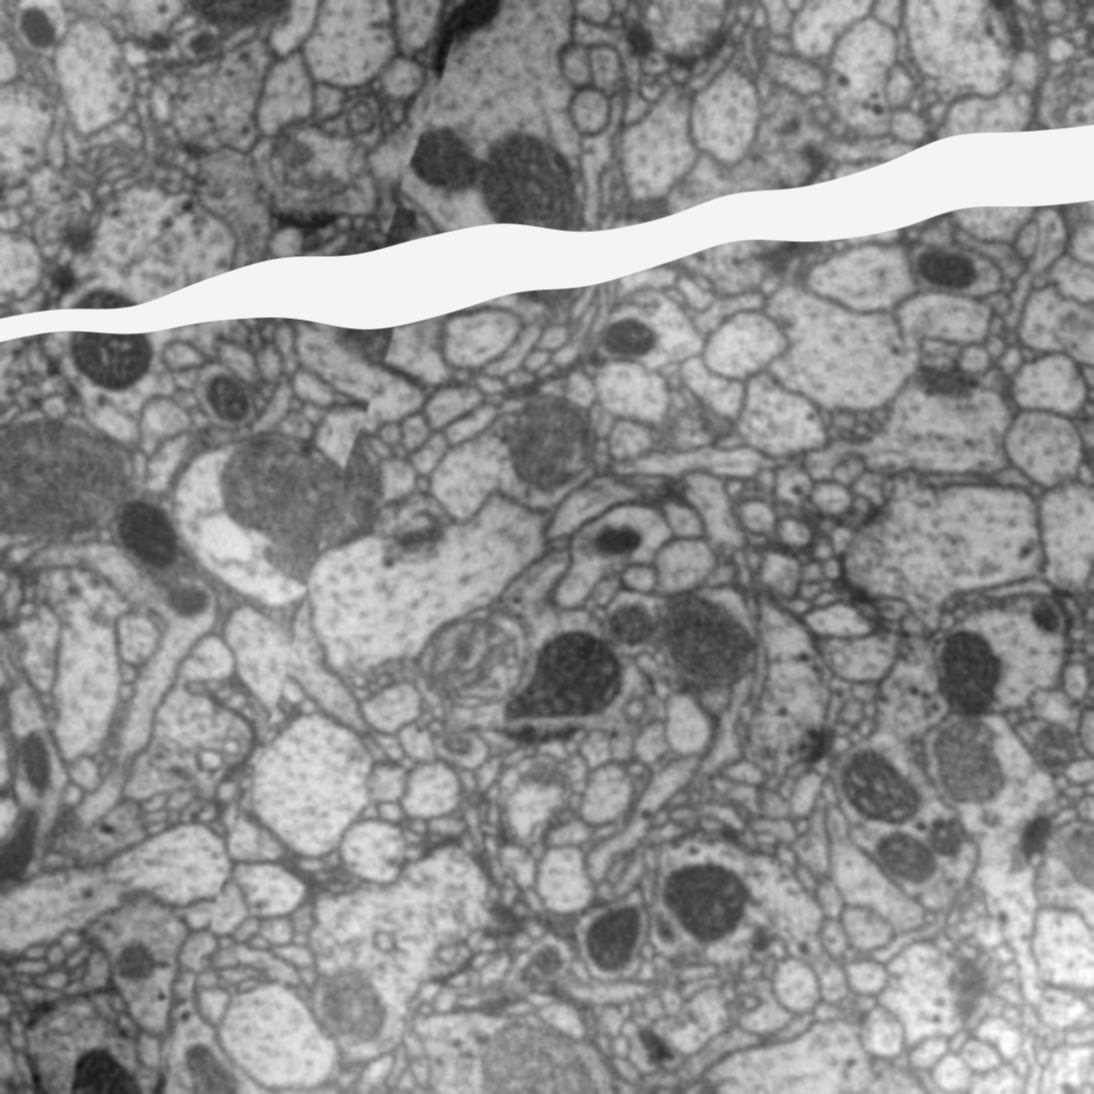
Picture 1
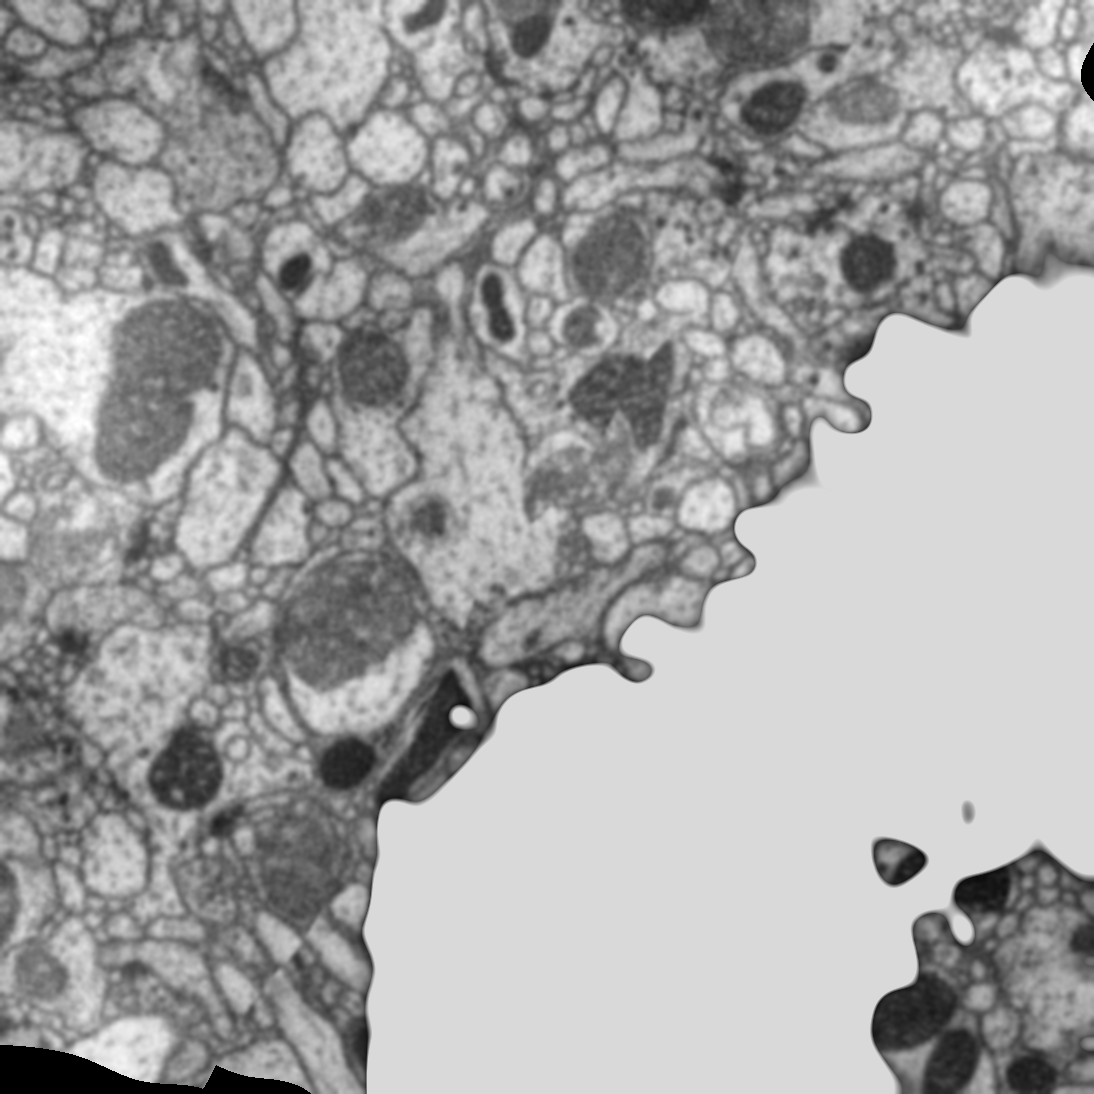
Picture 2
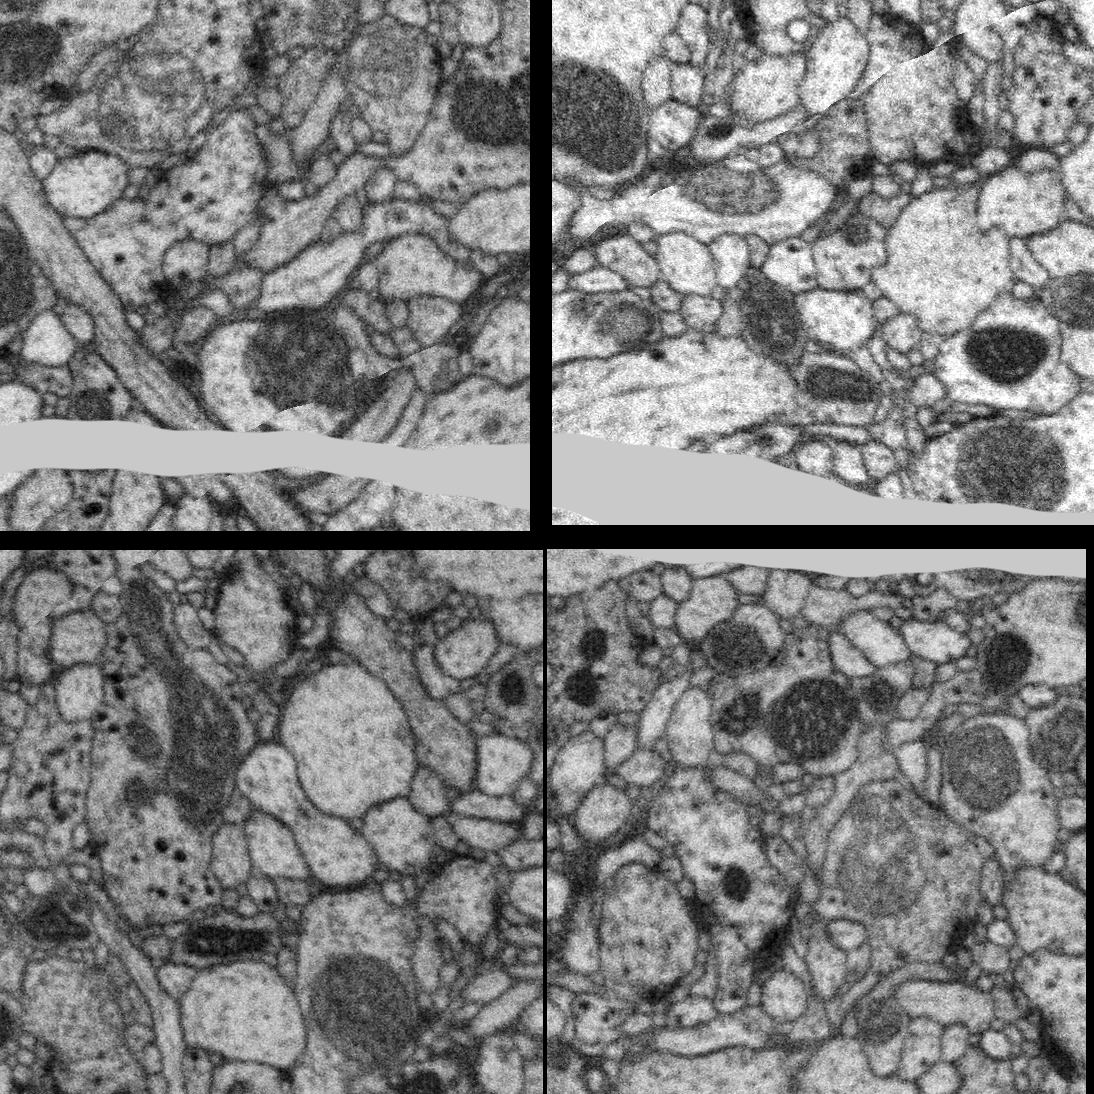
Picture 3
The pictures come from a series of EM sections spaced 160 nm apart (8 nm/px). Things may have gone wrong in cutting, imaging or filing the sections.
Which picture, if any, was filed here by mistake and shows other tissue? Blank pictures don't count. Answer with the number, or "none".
none

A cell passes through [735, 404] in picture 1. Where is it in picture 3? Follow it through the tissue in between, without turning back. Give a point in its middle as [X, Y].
[790, 265]

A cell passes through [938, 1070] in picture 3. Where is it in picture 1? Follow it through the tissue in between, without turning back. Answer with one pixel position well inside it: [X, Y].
[952, 1075]

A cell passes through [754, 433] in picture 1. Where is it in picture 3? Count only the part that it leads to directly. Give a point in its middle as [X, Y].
[841, 320]

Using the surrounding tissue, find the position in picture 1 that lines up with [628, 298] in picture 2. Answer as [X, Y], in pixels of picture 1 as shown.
[663, 658]

